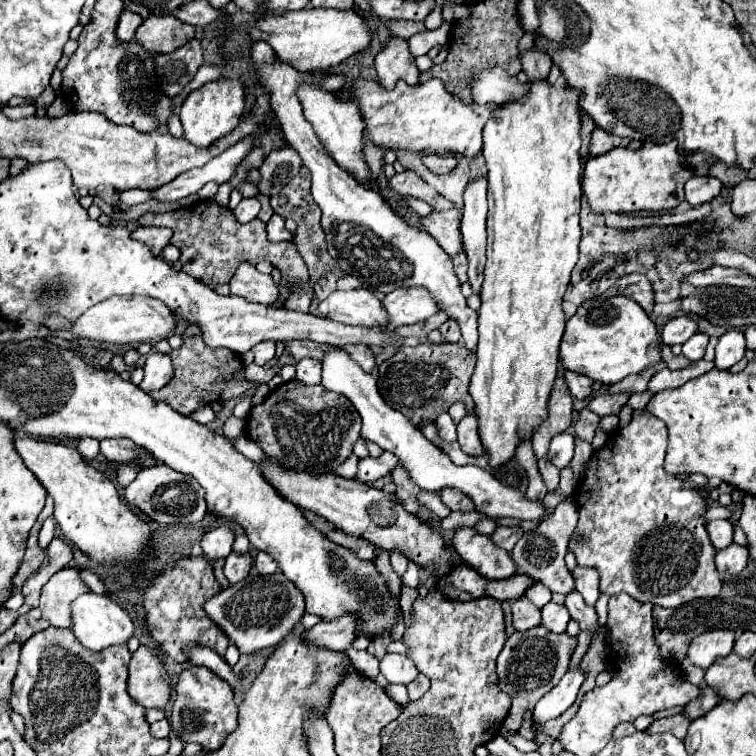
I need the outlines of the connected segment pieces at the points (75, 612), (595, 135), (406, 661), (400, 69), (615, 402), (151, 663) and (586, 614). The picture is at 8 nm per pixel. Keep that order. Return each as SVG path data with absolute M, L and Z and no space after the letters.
M86 592L72 602L72 632L74 636L90 650L100 652L108 646L126 644L134 636L134 624L128 614L108 596L98 596L94 592Z
M596 128L596 130L592 132L590 156L600 156L600 154L604 154L604 152L616 148L616 146L624 146L624 148L628 148L628 146L632 146L632 142L634 142L634 140L620 138L620 136L612 136L612 134L604 132L602 128Z
M386 654L380 660L380 672L390 684L410 684L418 676L418 668L406 654Z
M392 36L376 54L374 68L378 72L378 82L386 90L394 88L396 80L400 78L410 86L420 82L420 72L414 64L414 56L408 50L408 42L398 36Z
M600 394L596 398L590 400L588 410L596 412L598 416L608 416L608 414L618 414L622 410L622 406L628 402L630 394Z
M140 646L128 670L128 694L144 708L164 708L170 700L170 676L160 658L148 646Z
M572 592L566 596L566 608L570 616L580 624L582 632L596 632L596 610L592 606L586 606L582 596L578 592Z

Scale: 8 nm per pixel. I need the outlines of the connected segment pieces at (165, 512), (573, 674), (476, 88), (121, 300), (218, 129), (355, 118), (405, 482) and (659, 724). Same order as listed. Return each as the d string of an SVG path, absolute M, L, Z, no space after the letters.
M156 464L142 468L136 480L124 490L124 498L130 506L136 506L140 512L150 516L158 524L196 524L206 516L204 488L188 474L176 472L166 464Z
M578 666L574 670L568 670L562 680L558 682L556 688L552 688L534 708L534 734L540 734L542 732L542 726L560 716L562 712L566 712L574 700L576 700L576 694L582 686L582 682L586 680L586 672Z
M488 68L472 80L472 96L478 104L508 104L512 100L524 98L530 88L530 82L518 82L514 76L508 76L502 68Z
M112 296L88 312L84 312L76 322L72 332L98 340L98 342L110 342L110 344L142 344L146 340L162 340L168 338L178 324L176 314L160 300L150 296Z
M220 78L220 80L200 86L198 90L192 90L180 108L184 138L198 148L206 148L212 142L216 142L218 138L230 134L238 126L244 114L244 102L246 102L244 90L246 86L240 78Z
M304 84L298 90L298 98L304 106L306 120L314 126L316 136L324 144L330 156L334 156L336 164L344 170L348 170L356 180L366 182L368 180L368 166L364 162L362 146L364 146L364 120L358 112L358 106L348 100L338 100L334 92L326 92L318 88L316 84Z
M396 466L392 472L390 472L394 484L396 484L396 496L398 500L402 502L402 506L408 510L408 512L418 512L420 510L420 502L418 502L418 492L420 488L410 480L408 472L402 468L402 466Z
M676 714L676 716L670 716L670 718L662 718L662 720L654 720L652 726L648 728L650 734L658 734L658 732L670 732L674 734L676 738L684 740L686 736L686 730L690 726L690 718L684 716L684 714Z

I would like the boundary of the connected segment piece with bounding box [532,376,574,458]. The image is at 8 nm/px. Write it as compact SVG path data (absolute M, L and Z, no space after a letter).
M560 376L554 384L552 394L550 394L550 402L548 402L548 412L550 414L548 414L546 422L532 436L532 446L534 446L536 458L546 456L550 440L570 426L570 422L572 422L572 404L574 404L572 394L566 386L566 380Z

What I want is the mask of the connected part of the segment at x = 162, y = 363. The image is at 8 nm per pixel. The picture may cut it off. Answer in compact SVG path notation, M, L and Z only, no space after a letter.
M152 352L148 354L146 362L144 362L144 380L140 384L140 388L144 392L152 392L152 390L160 390L162 386L166 386L172 378L172 364L170 364L170 356L168 354L158 354Z

